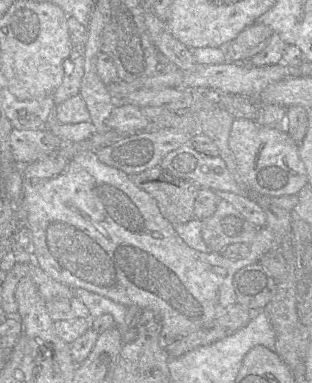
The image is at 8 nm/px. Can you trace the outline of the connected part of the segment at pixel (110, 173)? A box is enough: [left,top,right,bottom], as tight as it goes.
[19,151,281,347]

